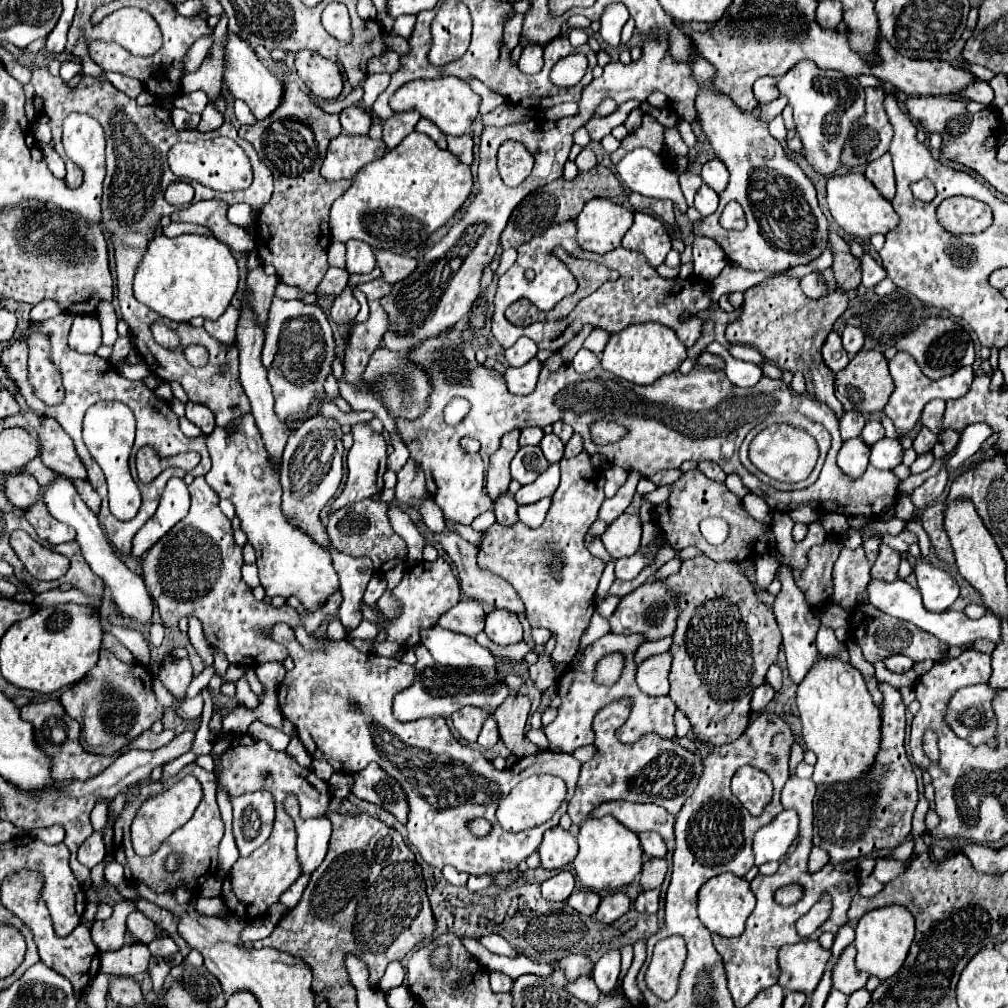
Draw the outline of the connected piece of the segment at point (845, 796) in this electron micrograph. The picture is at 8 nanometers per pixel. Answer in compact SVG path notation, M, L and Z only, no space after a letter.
M880 683L880 691L884 695L882 705L882 743L876 757L876 771L868 775L868 783L832 783L832 787L818 787L816 799L814 799L814 837L812 843L828 851L830 863L846 863L850 859L858 859L864 855L870 855L872 851L880 849L894 849L912 831L912 815L918 803L918 787L916 787L916 775L912 771L912 765L904 751L904 711L906 705L900 697L900 691L892 685Z

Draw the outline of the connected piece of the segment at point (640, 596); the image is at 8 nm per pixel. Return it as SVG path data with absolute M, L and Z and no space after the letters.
M664 581L644 583L630 595L622 597L616 611L608 619L610 633L616 635L634 635L640 633L648 641L658 641L662 637L670 637L676 627L676 595L664 587Z

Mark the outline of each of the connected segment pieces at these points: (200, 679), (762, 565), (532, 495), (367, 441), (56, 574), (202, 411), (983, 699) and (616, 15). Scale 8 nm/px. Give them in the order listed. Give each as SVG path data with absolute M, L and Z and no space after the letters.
M214 667L204 669L198 677L194 677L194 679L192 679L192 683L190 683L190 687L188 687L188 697L194 697L196 693L200 693L200 691L202 691L202 687L206 687L206 685L208 685L208 681L210 681L212 673L214 673Z
M762 555L760 559L756 559L756 583L762 591L766 591L768 585L774 581L778 565L780 561L776 555Z
M550 465L540 475L540 479L536 479L530 485L522 485L518 489L518 493L514 495L514 499L516 499L518 505L528 505L528 503L536 503L536 501L540 501L544 497L552 497L556 487L558 487L558 481L560 481L560 467Z
M362 423L352 425L352 437L354 437L354 445L348 451L348 459L346 459L348 481L340 497L332 503L332 511L382 491L382 475L386 471L384 437L372 433L372 429Z
M24 531L12 533L10 545L34 579L52 581L60 579L64 571L68 571L68 559L64 555L52 551L46 553L46 549L40 547L36 541L32 541L32 537Z
M188 401L186 403L186 417L194 425L198 425L204 435L212 433L212 429L214 429L214 415L212 415L212 411L208 407L204 407L200 403L194 403L194 401Z
M988 683L984 685L974 685L974 687L964 687L956 691L948 703L948 725L952 731L968 739L976 729L984 729L994 715L992 711L992 699L998 695Z
M610 3L602 17L600 17L600 37L610 43L612 47L618 47L620 43L620 31L624 27L624 23L628 21L628 9L622 3Z

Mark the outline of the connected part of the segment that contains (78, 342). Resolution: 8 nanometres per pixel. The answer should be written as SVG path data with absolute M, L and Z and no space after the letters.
M76 315L68 345L78 353L96 353L96 349L102 345L102 331L96 315Z

